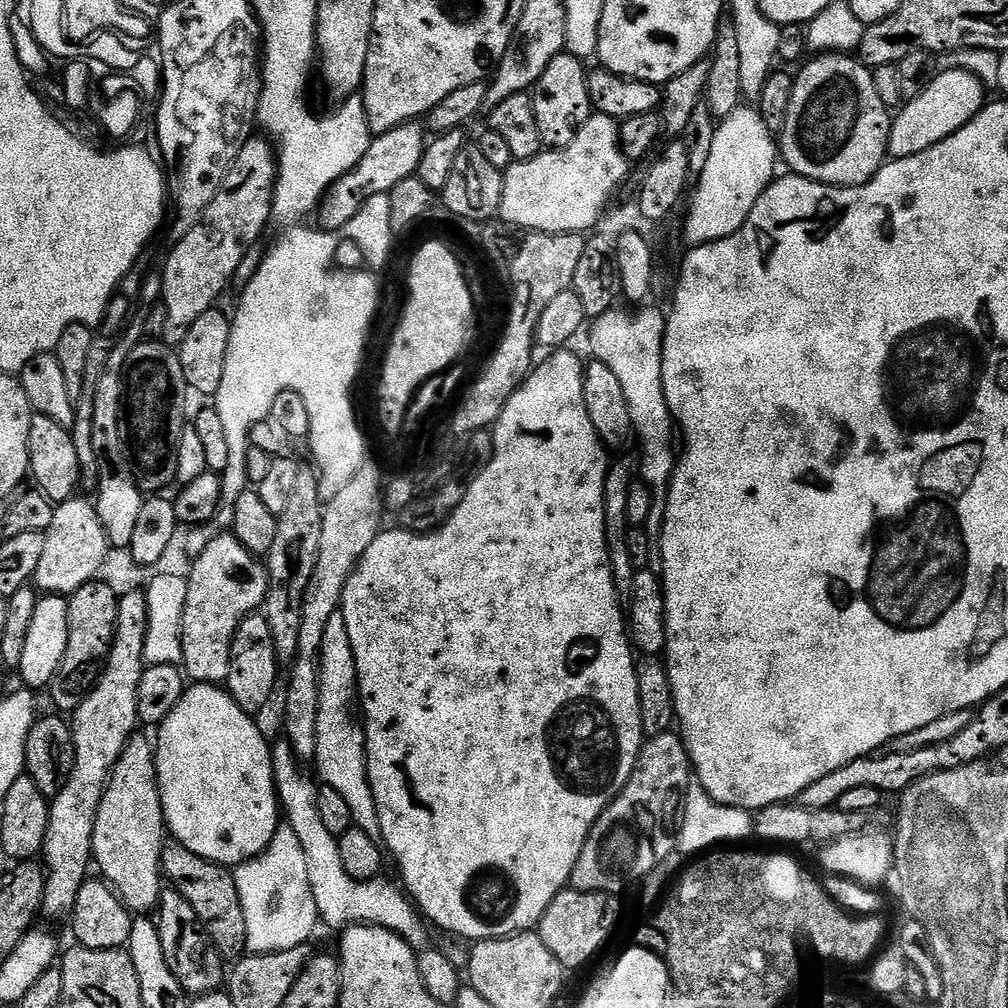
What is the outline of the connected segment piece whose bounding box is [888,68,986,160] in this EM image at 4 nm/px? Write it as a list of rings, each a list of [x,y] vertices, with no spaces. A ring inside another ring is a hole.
[[[957,68],[945,72],[937,71],[926,90],[922,90],[918,98],[907,101],[895,113],[888,139],[888,156],[894,160],[910,158],[950,138],[950,134],[962,130],[962,126],[969,124],[980,113],[986,103],[984,92],[986,86],[972,72]]]

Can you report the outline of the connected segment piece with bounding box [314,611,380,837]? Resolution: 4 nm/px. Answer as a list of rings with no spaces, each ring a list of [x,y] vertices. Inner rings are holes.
[[[343,611],[336,612],[334,618],[330,618],[329,624],[326,625],[326,638],[322,638],[322,650],[320,651],[320,701],[318,702],[318,746],[316,747],[316,759],[314,761],[314,767],[320,771],[320,780],[323,783],[329,784],[334,790],[338,790],[338,795],[350,805],[350,814],[352,815],[352,822],[355,827],[366,830],[366,834],[371,836],[380,836],[380,819],[378,818],[378,810],[376,809],[376,803],[374,802],[374,794],[372,793],[372,787],[368,781],[368,749],[364,746],[364,734],[359,723],[356,724],[352,721],[352,704],[354,708],[354,701],[357,699],[358,689],[356,686],[356,667],[354,666],[354,650],[350,646],[350,638],[348,637],[348,631],[346,630],[346,622],[344,621]]]

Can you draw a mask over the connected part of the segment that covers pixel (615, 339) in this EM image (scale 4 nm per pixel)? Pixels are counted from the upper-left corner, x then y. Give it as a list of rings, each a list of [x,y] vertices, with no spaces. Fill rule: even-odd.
[[[651,304],[639,307],[642,308],[636,312],[624,312],[619,308],[613,308],[595,317],[588,326],[588,348],[591,352],[590,356],[610,368],[618,377],[618,383],[622,387],[622,392],[626,397],[627,410],[631,418],[631,429],[638,436],[638,442],[642,448],[642,462],[638,464],[638,476],[646,482],[647,486],[655,491],[652,500],[652,492],[646,485],[640,482],[633,483],[630,494],[626,498],[625,514],[628,516],[629,525],[640,526],[644,524],[644,529],[649,540],[649,554],[647,567],[655,567],[662,562],[660,534],[663,524],[665,502],[667,500],[668,481],[676,466],[676,452],[672,446],[673,438],[676,438],[676,428],[672,419],[672,413],[668,408],[665,400],[665,390],[662,386],[661,378],[661,350],[664,348],[665,326],[667,317],[660,309],[650,306]]]

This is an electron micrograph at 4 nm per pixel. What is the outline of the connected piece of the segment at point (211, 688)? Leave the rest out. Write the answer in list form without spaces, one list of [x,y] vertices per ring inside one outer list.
[[[193,683],[191,686],[185,687],[178,706],[174,706],[174,710],[170,710],[170,714],[158,726],[157,732],[160,733],[154,736],[156,777],[160,783],[160,801],[162,802],[167,831],[175,843],[186,846],[186,850],[194,850],[194,854],[198,854],[207,860],[213,860],[215,864],[225,866],[245,864],[258,854],[262,854],[262,850],[266,850],[266,846],[270,844],[282,822],[282,809],[276,798],[276,783],[274,782],[274,770],[272,769],[273,745],[270,740],[268,744],[267,738],[260,733],[259,726],[252,720],[255,719],[249,713],[244,712],[238,706],[238,702],[234,702],[234,698],[223,687],[215,684]]]

